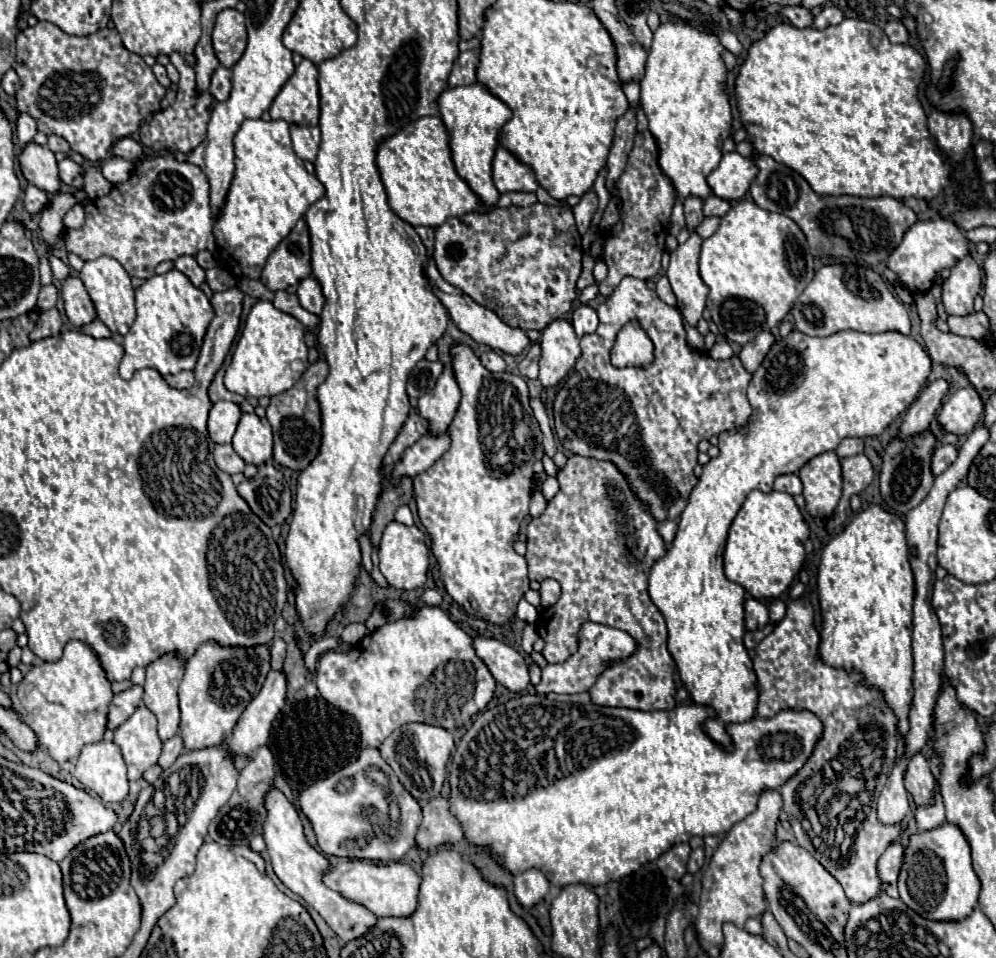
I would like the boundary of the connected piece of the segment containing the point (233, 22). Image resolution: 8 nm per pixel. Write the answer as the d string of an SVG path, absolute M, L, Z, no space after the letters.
M222 9L216 17L214 31L212 31L212 43L218 61L224 67L232 67L246 49L246 25L244 15L236 9Z

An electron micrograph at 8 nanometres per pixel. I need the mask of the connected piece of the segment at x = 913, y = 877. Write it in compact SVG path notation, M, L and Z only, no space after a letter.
M946 821L930 831L910 835L910 843L904 849L898 889L900 899L926 919L958 921L968 917L978 903L980 881L972 869L970 845L962 829Z

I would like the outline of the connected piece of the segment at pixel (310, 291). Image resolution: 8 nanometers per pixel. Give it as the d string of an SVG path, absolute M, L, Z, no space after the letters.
M306 277L300 281L298 285L298 297L300 297L300 303L306 311L314 313L314 315L320 315L322 313L322 307L324 307L324 293L320 289L320 283L316 281L316 277Z

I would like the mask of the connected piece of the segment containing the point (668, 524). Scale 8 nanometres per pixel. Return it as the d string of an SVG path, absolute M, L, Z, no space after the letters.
M666 519L666 521L662 521L662 523L658 523L658 533L662 535L662 539L668 543L668 547L670 547L670 543L672 543L672 539L674 539L674 535L676 535L676 521L672 521L672 519Z

